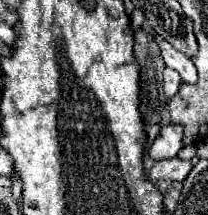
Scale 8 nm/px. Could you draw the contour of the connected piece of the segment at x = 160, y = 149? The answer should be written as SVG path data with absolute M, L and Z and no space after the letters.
M168 125L166 129L162 129L160 135L156 137L156 141L152 143L148 155L154 161L176 157L178 151L180 151L180 147L184 147L184 143L182 143L182 129L184 129L182 125Z

